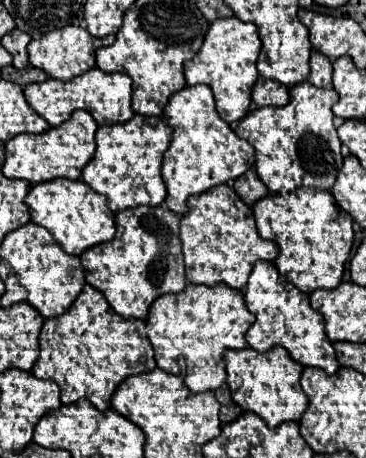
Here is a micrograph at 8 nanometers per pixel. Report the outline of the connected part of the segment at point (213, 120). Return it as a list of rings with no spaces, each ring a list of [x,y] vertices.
[[[207,85],[183,87],[177,91],[163,113],[165,123],[169,123],[173,131],[173,141],[163,157],[163,181],[167,185],[167,207],[179,215],[187,213],[187,199],[191,195],[203,193],[215,185],[235,181],[247,169],[255,165],[255,151],[245,141],[239,139],[233,129],[219,117],[215,109],[213,91]]]

